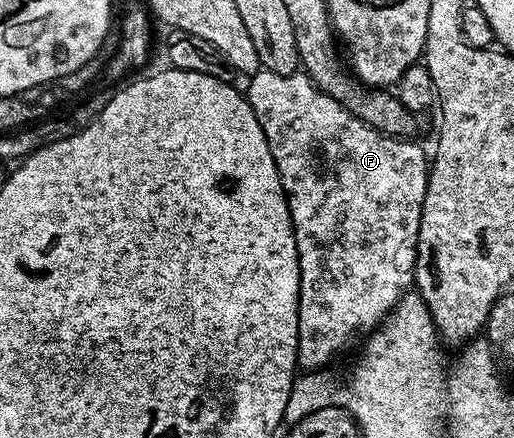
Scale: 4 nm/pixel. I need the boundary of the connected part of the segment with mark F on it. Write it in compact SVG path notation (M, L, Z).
M259 70L245 97L256 114L258 128L264 130L294 223L300 262L298 368L322 370L358 335L377 329L414 284L418 231L430 177L428 152L410 138L376 131L319 90L302 70L287 76Z

